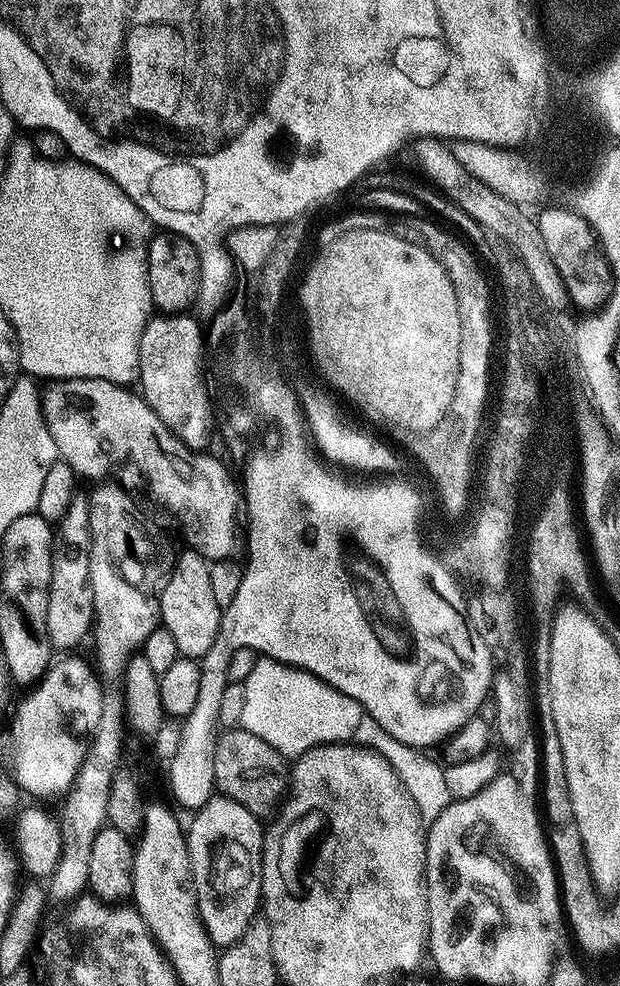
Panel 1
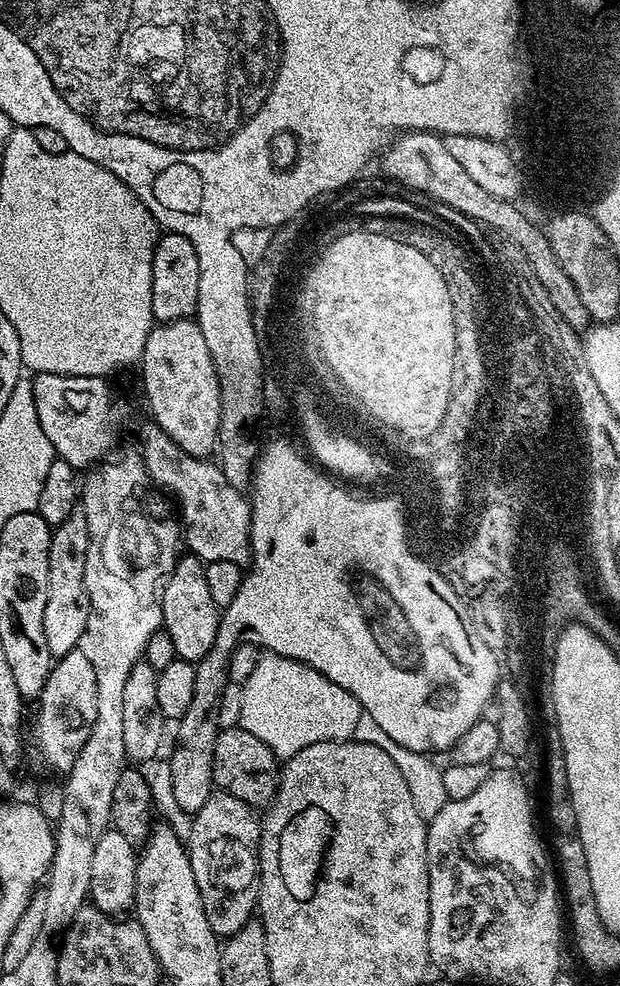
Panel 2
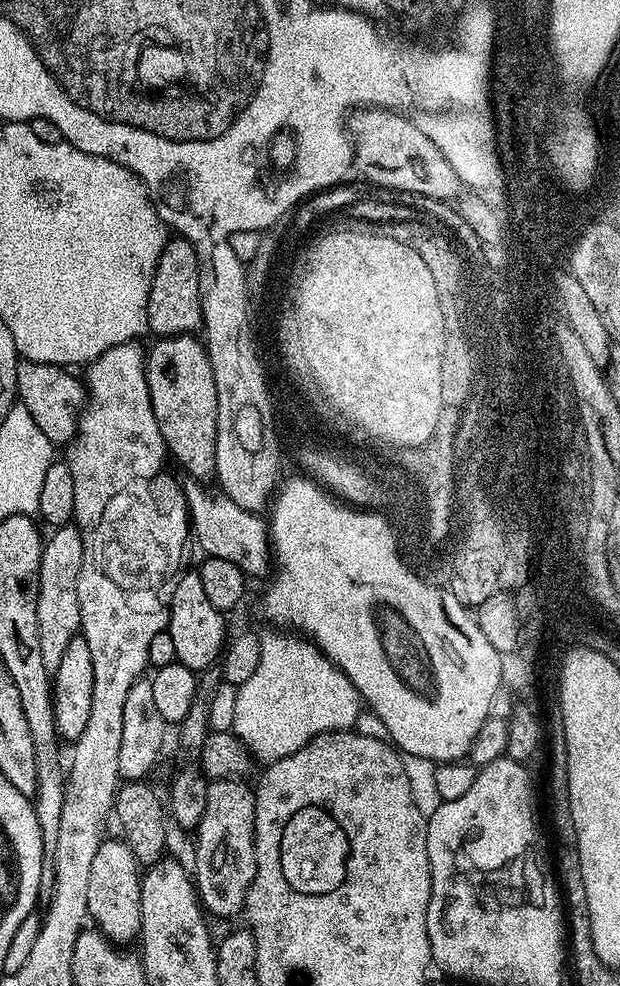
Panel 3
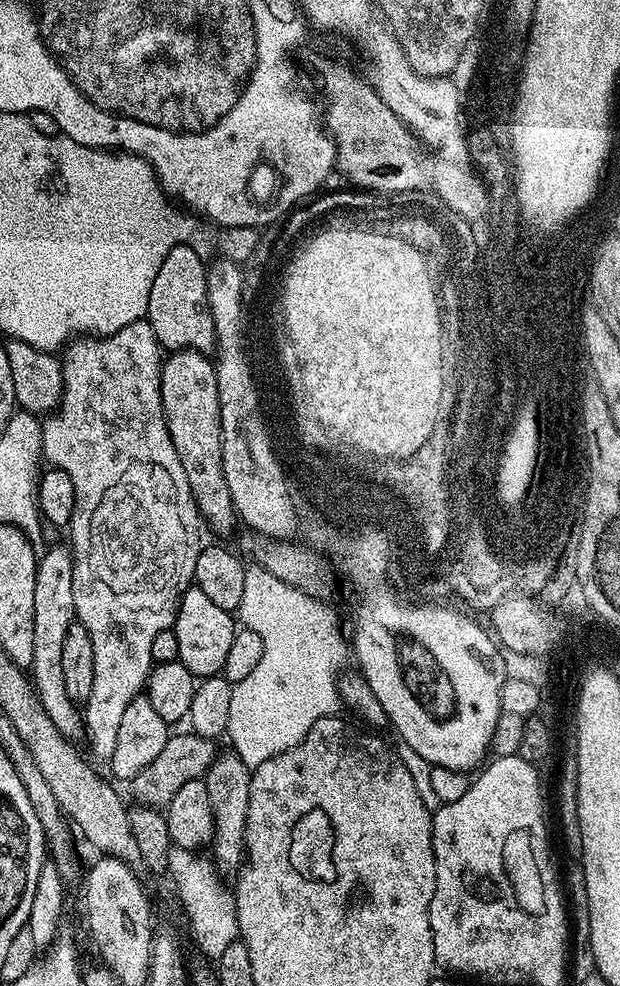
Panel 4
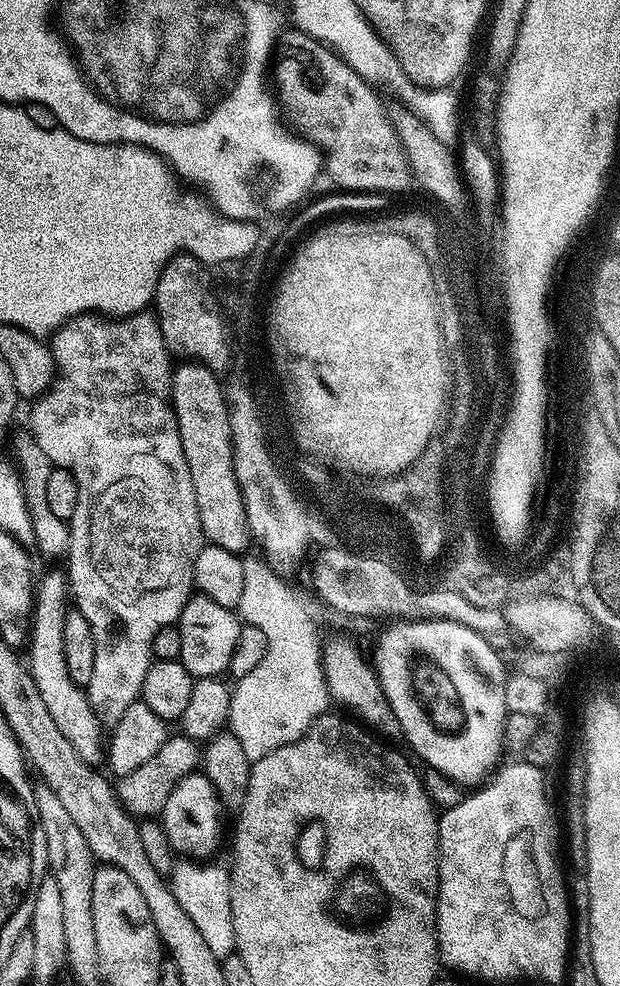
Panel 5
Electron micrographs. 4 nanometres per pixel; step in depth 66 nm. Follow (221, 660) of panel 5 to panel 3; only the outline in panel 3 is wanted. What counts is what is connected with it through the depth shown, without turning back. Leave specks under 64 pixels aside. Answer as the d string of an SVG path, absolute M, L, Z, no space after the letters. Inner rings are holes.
M199 571L186 572L175 581L176 589L173 590L172 600L170 596L168 604L166 630L170 638L174 638L174 654L177 661L184 664L191 672L200 674L203 673L203 668L210 667L212 663L213 667L221 659L226 647L225 617L207 600Z

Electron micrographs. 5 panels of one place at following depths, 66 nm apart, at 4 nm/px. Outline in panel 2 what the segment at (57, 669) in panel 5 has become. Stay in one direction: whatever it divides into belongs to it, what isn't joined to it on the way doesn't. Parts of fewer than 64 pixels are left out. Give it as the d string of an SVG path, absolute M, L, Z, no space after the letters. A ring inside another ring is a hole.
M83 510L72 512L66 522L52 528L46 615L42 618L42 626L46 626L46 646L50 646L50 654L54 658L77 651L79 644L76 643L85 639L88 630L88 615L92 609L86 594L86 554L89 546L90 530Z

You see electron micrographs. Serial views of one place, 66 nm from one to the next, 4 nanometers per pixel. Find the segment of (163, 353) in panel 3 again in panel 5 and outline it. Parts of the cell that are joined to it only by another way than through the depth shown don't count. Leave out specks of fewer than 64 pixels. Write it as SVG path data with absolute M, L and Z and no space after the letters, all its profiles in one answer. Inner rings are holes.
M181 364L184 365L181 368L179 365L172 373L172 409L178 422L178 434L182 438L182 454L186 454L186 466L190 466L190 478L194 482L200 525L207 543L217 544L222 546L222 550L237 554L247 553L253 538L234 470L225 389L217 375L204 364Z

